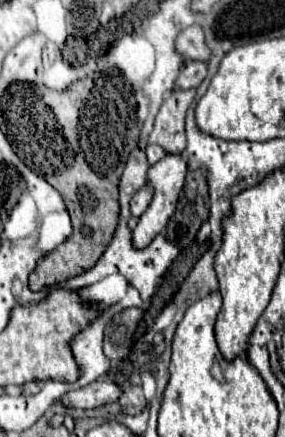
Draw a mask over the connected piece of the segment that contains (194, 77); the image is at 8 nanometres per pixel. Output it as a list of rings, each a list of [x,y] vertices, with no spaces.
[[[191,61],[181,69],[181,73],[179,73],[177,81],[175,81],[175,87],[179,87],[179,89],[195,89],[205,79],[205,75],[207,75],[207,63]]]

